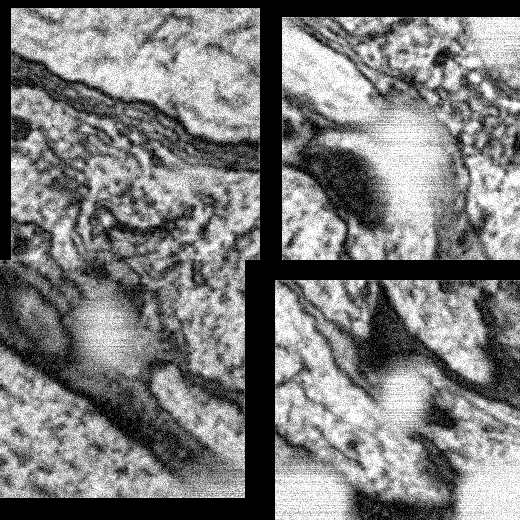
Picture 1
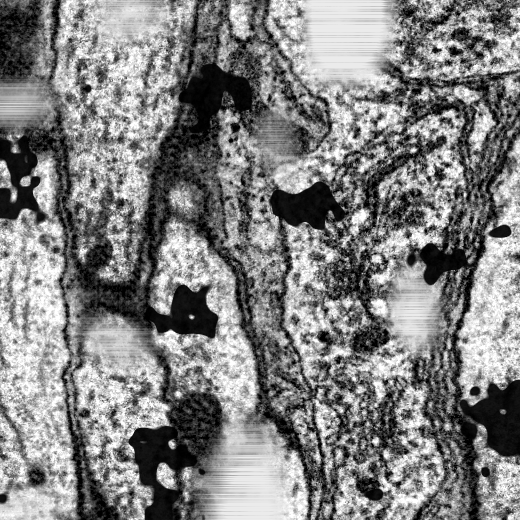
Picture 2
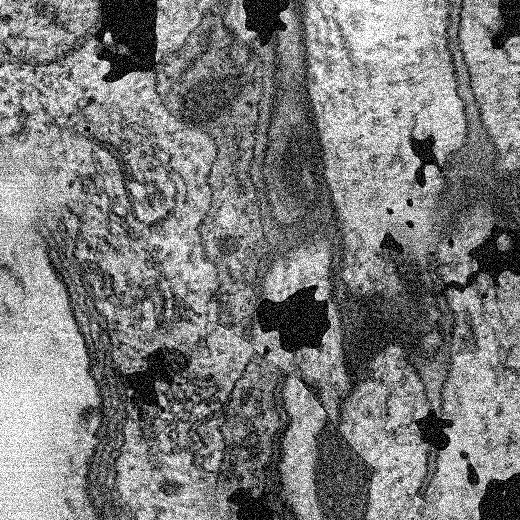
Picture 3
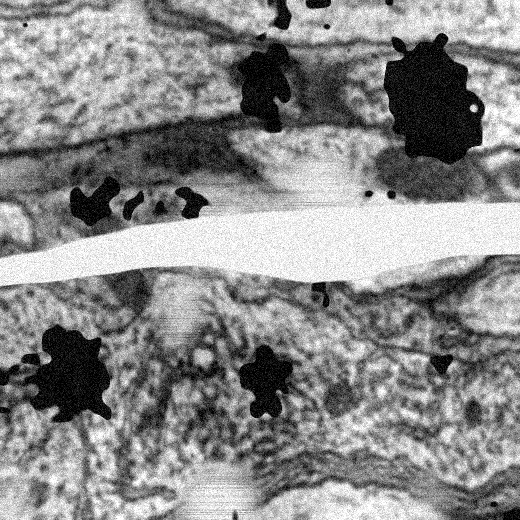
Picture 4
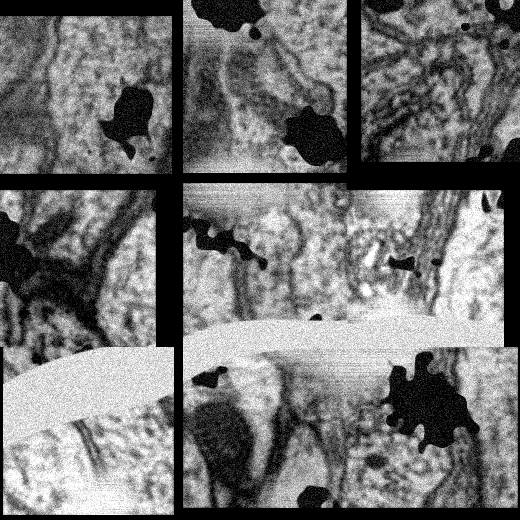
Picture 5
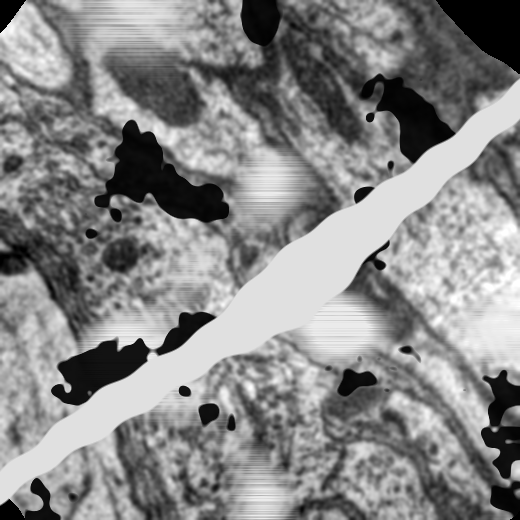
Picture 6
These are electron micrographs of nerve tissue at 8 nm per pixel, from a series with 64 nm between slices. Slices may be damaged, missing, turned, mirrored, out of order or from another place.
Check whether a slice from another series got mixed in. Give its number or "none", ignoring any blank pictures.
none

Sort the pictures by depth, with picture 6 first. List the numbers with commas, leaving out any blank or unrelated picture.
6, 3, 1, 4, 5, 2

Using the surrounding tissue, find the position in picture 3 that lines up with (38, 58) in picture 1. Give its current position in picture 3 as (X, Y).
(85, 381)

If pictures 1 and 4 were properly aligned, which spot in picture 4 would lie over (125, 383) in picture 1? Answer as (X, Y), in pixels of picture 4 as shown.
(49, 188)

